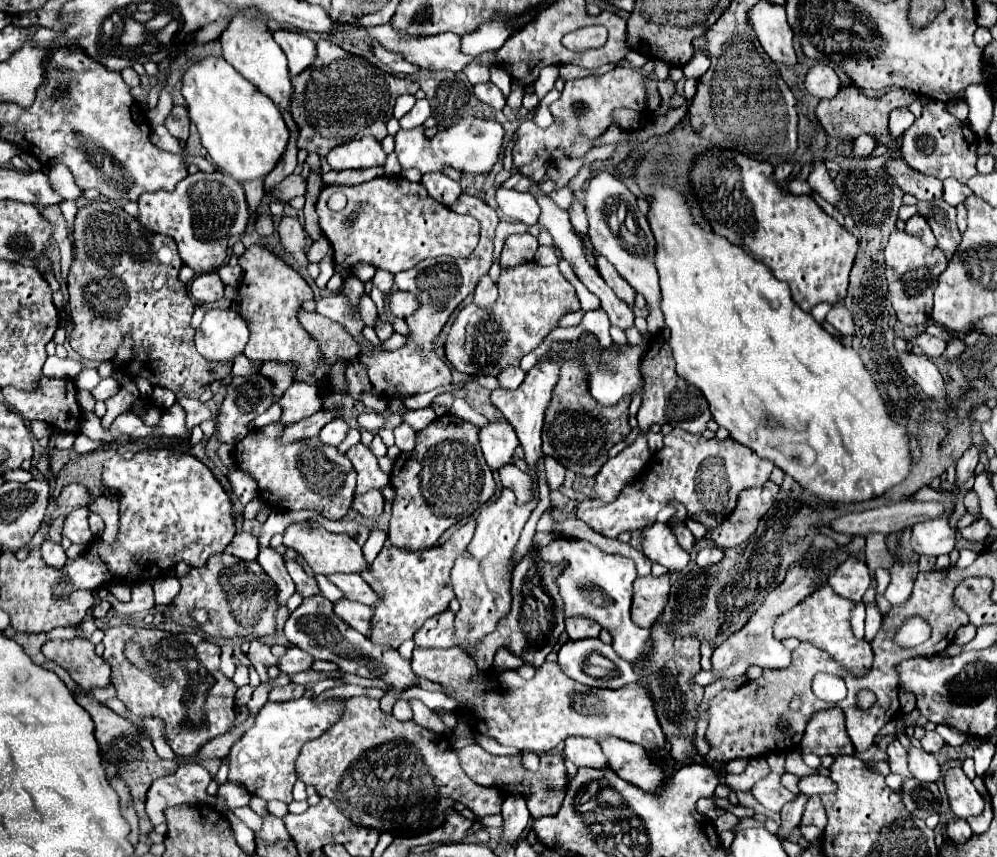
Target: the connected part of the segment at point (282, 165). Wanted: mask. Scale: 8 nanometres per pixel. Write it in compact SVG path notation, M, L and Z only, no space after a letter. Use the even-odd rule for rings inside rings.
M283 110L283 118L285 118L285 124L287 124L291 136L289 136L287 150L285 150L283 158L279 160L279 166L275 166L275 170L271 170L271 174L267 174L267 178L265 178L265 192L267 194L269 194L269 190L275 184L279 184L283 178L287 178L295 170L295 166L297 166L297 152L299 152L297 138L299 138L299 128L295 126L295 120L291 118L291 112L289 110Z

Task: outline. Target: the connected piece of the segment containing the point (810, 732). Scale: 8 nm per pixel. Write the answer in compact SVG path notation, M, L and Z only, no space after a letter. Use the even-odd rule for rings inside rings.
M829 708L813 714L803 738L801 752L817 756L825 754L853 754L853 744L845 732L845 716L841 708Z

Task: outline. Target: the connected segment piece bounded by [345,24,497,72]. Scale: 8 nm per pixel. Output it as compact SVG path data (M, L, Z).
M383 24L383 26L371 26L371 28L355 28L355 26L345 26L355 30L355 38L365 40L365 42L379 42L381 46L385 46L387 50L393 52L401 52L409 62L415 62L421 68L427 70L451 70L451 72L461 72L465 66L469 66L471 62L479 62L487 68L493 68L497 64L497 54L495 52L483 52L475 58L471 58L471 54L463 54L461 50L461 38L457 34L445 32L445 34L437 34L437 36L427 36L427 38L417 38L417 36L403 36L395 30L391 30L391 24Z

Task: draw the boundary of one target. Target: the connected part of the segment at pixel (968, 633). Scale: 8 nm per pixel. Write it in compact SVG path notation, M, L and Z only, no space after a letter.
M967 624L967 626L961 626L961 628L957 630L957 634L955 634L955 642L957 642L959 646L963 646L963 644L971 642L971 640L975 638L975 632L977 632L977 628L975 628L973 624Z

